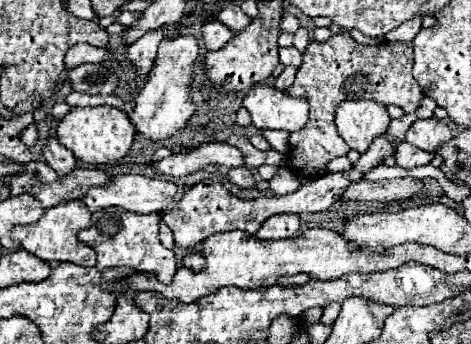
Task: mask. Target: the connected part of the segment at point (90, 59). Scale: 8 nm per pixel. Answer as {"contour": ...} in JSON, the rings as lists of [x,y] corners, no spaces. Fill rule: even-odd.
{"contour":[[[77,45],[77,47],[71,47],[67,51],[67,57],[65,57],[67,65],[65,65],[65,69],[75,67],[75,65],[83,65],[83,63],[101,63],[109,55],[111,53],[107,49],[95,49],[91,45]]]}

